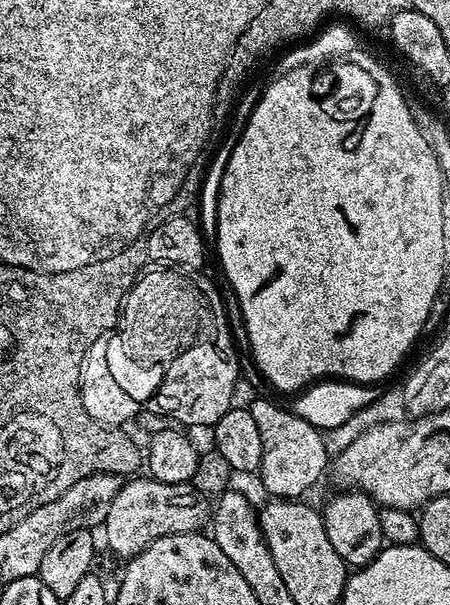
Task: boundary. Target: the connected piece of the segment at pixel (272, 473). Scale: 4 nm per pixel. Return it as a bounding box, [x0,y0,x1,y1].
[247,397,330,499]

